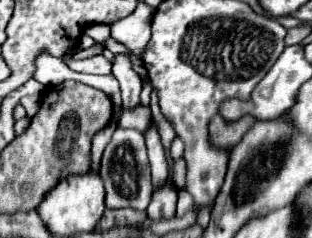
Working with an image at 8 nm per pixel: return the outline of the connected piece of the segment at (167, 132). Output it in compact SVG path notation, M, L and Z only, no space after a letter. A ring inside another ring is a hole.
M152 93L152 101L150 101L150 109L152 109L152 115L154 115L154 119L156 119L156 123L158 123L158 131L160 131L160 137L162 137L162 143L164 143L164 147L166 147L166 153L168 153L168 147L170 147L170 143L172 143L172 139L176 137L176 133L174 133L174 129L172 129L172 125L162 117L162 113L160 113L160 107L158 107L158 99L156 99L156 93Z

